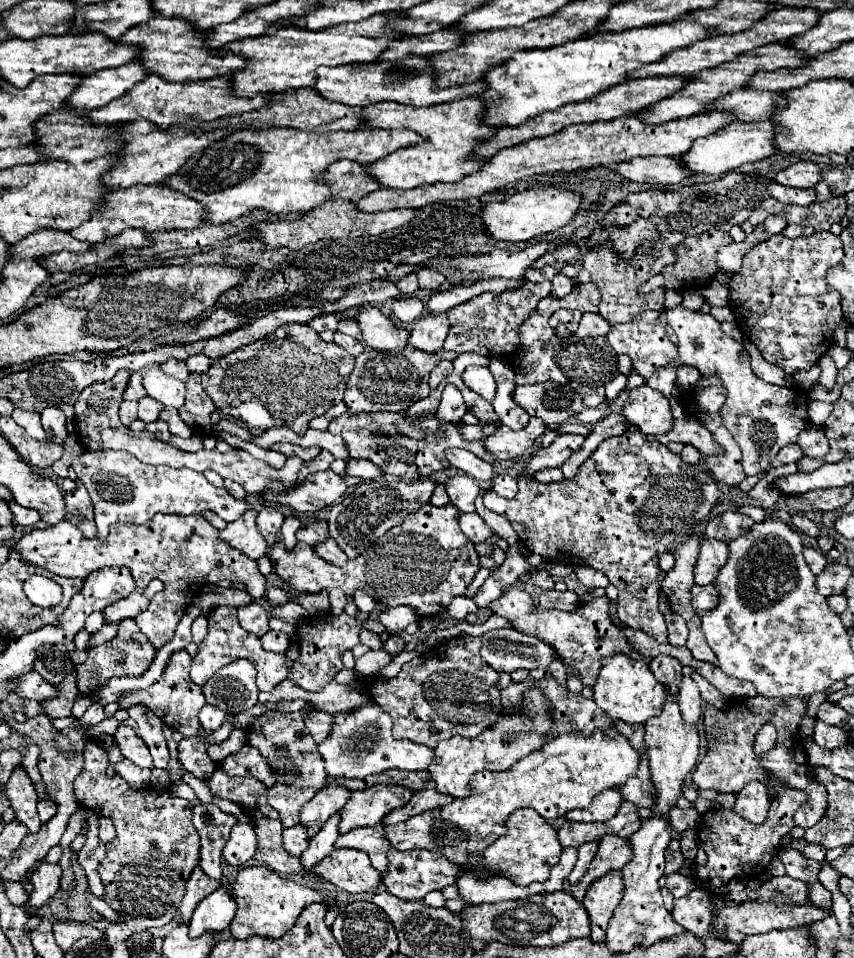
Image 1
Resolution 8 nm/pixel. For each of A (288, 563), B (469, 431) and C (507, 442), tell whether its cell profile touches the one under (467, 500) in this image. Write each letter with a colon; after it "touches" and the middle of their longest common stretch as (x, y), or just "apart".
A: touches (455, 506)
B: apart
C: apart

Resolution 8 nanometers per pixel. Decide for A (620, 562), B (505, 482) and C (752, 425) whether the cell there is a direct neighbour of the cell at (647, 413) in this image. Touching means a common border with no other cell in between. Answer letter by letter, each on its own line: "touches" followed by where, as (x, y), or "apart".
A: touches (639, 428)
B: apart
C: touches (657, 390)

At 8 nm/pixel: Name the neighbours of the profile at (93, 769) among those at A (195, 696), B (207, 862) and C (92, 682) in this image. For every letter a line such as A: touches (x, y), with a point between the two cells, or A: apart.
A: apart
B: touches (196, 834)
C: apart

